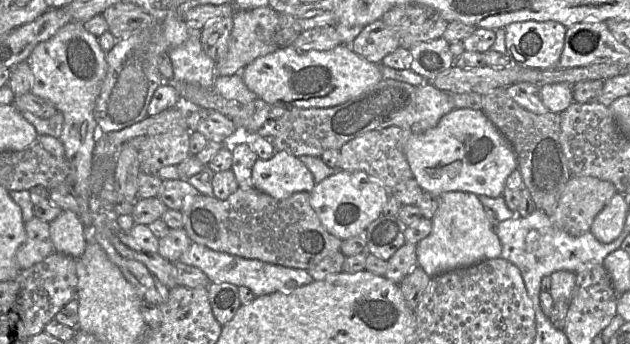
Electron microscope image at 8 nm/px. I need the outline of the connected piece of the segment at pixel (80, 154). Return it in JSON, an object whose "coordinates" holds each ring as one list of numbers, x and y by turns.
{"coordinates":[[69,22,48,40,39,43,26,62,32,75,31,92,51,102,64,115,60,140,66,158,76,169,74,189,82,198,89,199,89,178,99,138,94,108,107,74,107,53,100,47,98,38,89,33,83,23]]}

